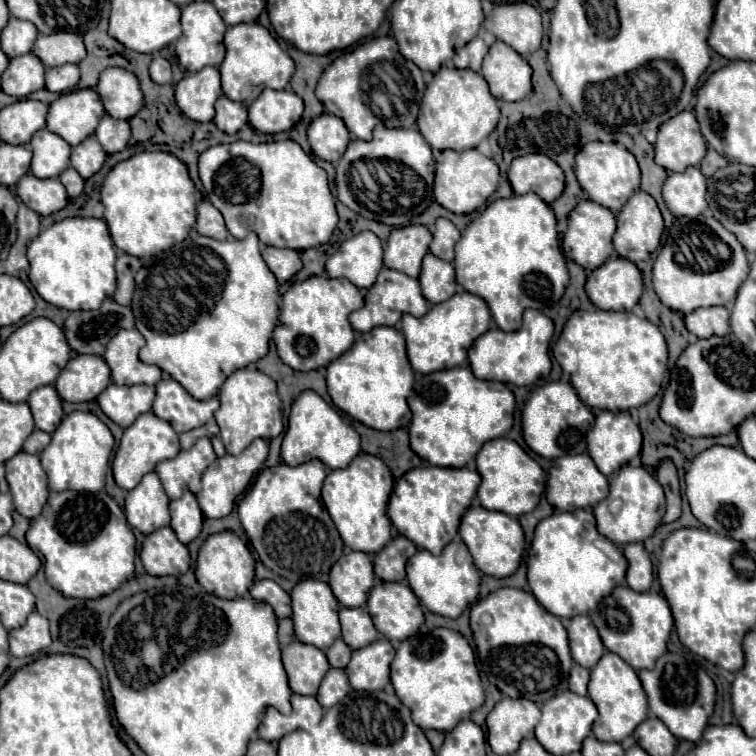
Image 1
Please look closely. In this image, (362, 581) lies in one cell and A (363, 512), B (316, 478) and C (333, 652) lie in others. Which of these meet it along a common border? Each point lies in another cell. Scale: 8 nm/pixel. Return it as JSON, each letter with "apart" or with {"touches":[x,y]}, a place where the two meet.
{"A":{"touches":[359,551]},"B":{"touches":[333,564]},"C":"apart"}

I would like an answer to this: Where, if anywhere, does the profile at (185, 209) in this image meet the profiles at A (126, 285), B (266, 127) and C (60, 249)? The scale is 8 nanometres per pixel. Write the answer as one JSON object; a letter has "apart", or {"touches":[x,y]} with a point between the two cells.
{"A":{"touches":[129,254]},"B":"apart","C":{"touches":[109,234]}}

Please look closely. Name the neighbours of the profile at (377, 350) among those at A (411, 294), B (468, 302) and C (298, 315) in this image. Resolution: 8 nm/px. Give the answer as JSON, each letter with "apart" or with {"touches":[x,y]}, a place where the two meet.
{"A":{"touches":[378,327]},"B":{"touches":[406,353]},"C":{"touches":[343,352]}}

